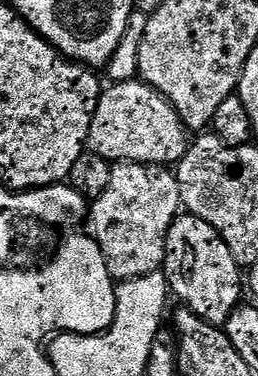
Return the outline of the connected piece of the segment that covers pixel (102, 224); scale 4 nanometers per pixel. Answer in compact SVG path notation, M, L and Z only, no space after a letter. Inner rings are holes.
M122 162L114 165L107 192L96 198L92 206L88 229L91 231L91 237L99 244L103 252L103 260L107 264L107 272L114 280L122 283L139 276L156 274L162 269L167 232L182 209L177 175L172 169L165 166L144 166L138 162Z

